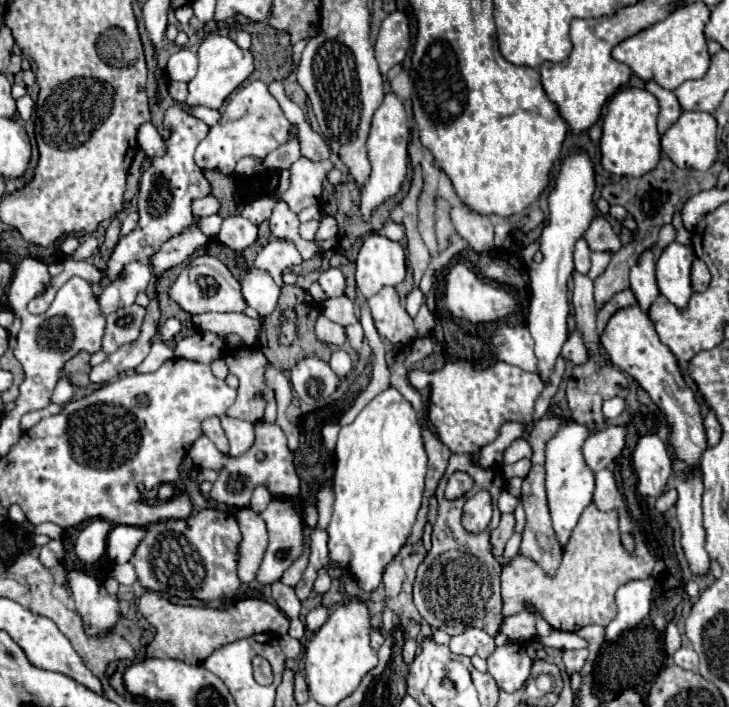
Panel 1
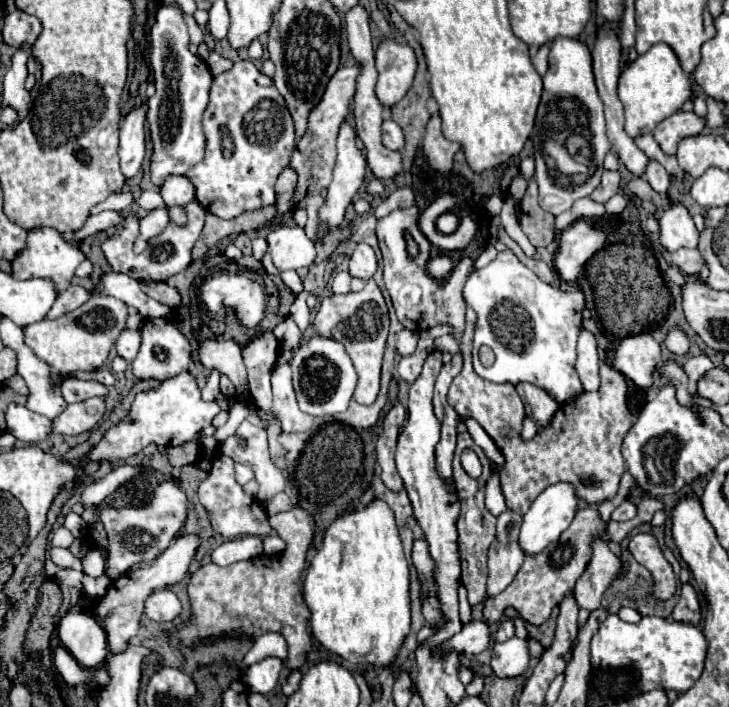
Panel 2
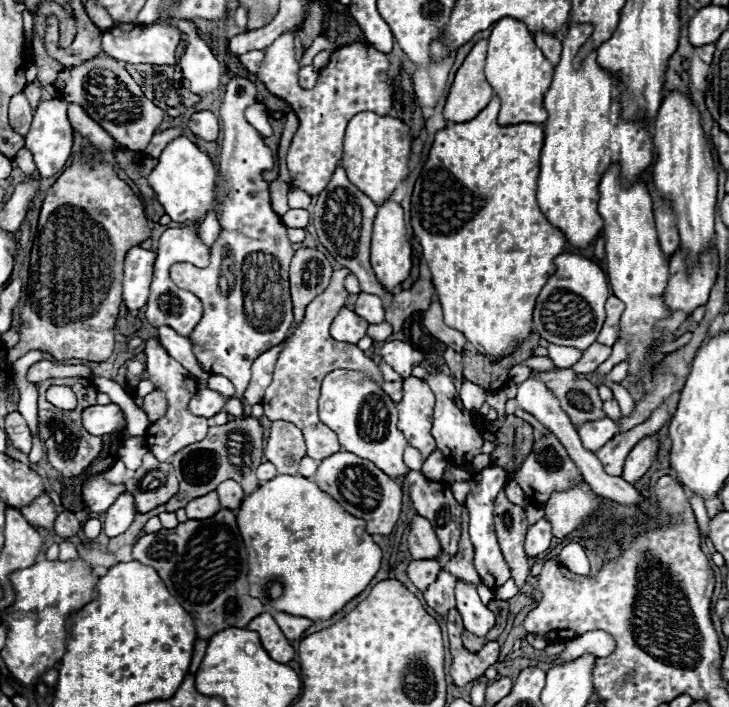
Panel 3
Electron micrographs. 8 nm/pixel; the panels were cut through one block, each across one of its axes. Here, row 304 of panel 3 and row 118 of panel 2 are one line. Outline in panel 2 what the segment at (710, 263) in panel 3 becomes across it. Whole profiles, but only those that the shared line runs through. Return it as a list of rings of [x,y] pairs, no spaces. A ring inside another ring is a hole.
[[[676,112],[660,122],[652,134],[664,154],[676,154],[678,142],[686,136],[698,136],[704,126],[704,118],[698,118],[694,112]]]

